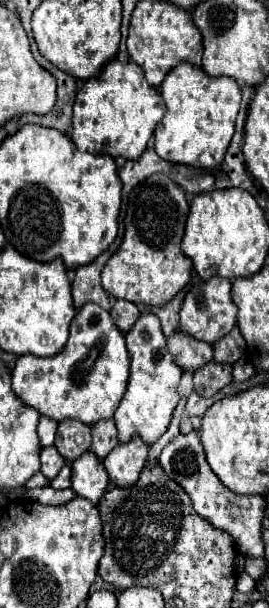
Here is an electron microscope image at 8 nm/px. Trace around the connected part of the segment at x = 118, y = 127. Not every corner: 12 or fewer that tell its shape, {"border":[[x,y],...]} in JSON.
{"border":[[135,62],[77,92],[77,148],[135,160],[163,116]]}

